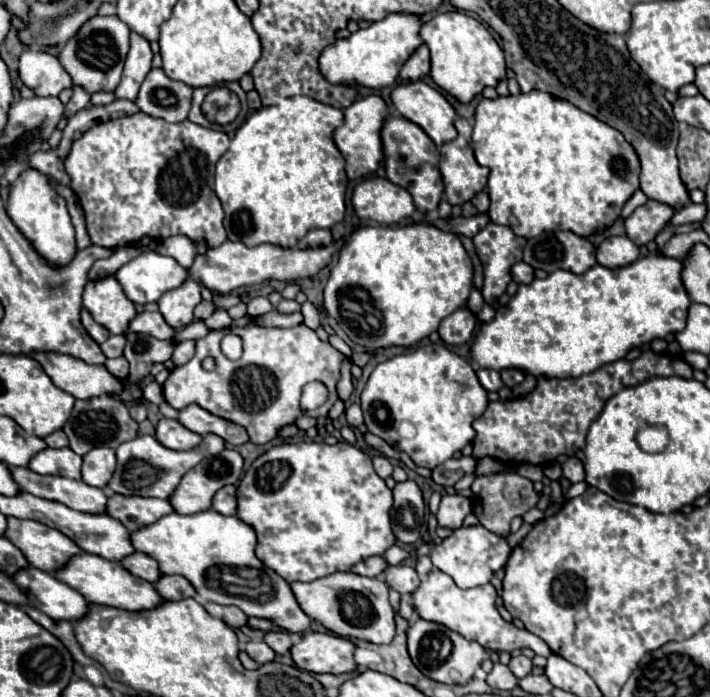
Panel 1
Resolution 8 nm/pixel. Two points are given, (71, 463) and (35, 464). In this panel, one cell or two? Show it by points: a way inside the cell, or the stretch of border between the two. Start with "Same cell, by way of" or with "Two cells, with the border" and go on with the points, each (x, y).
Same cell, by way of (63, 457)

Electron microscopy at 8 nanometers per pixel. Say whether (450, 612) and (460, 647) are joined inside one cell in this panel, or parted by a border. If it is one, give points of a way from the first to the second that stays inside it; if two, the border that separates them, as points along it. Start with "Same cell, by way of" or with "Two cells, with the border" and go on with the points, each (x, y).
Two cells, with the border (420, 617), (431, 622), (443, 624), (449, 630), (458, 632), (467, 640), (478, 642), (490, 653)

